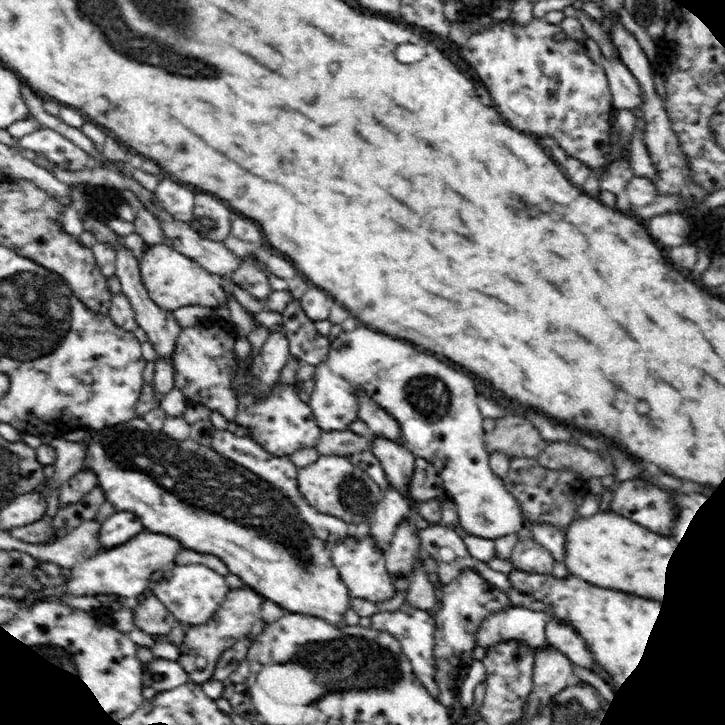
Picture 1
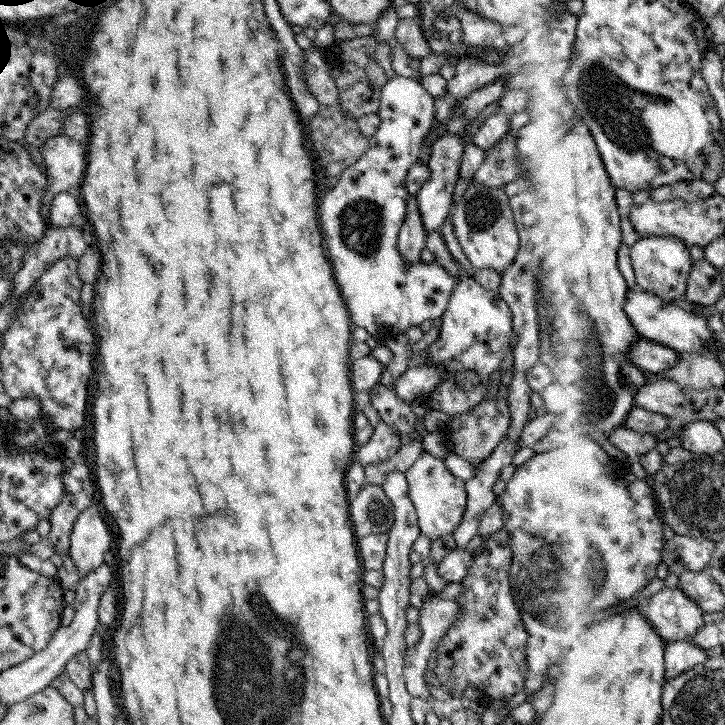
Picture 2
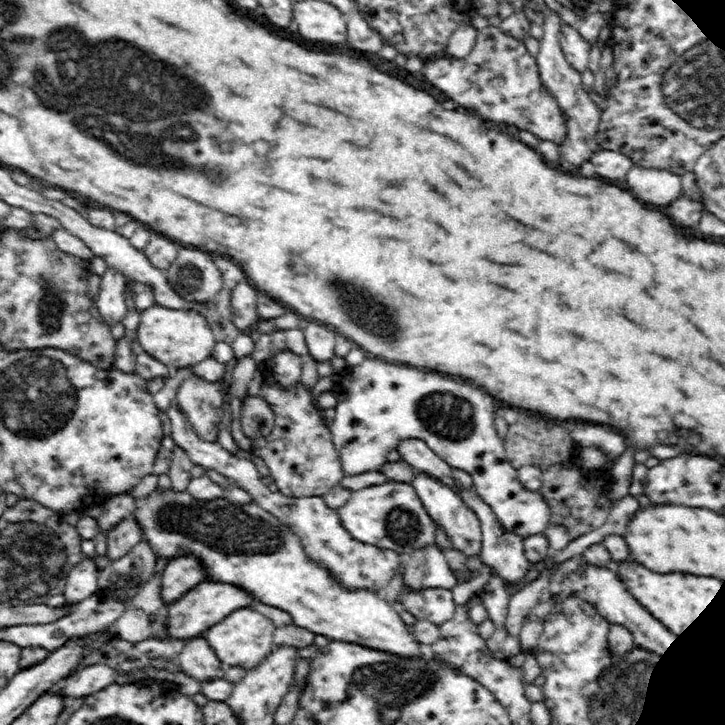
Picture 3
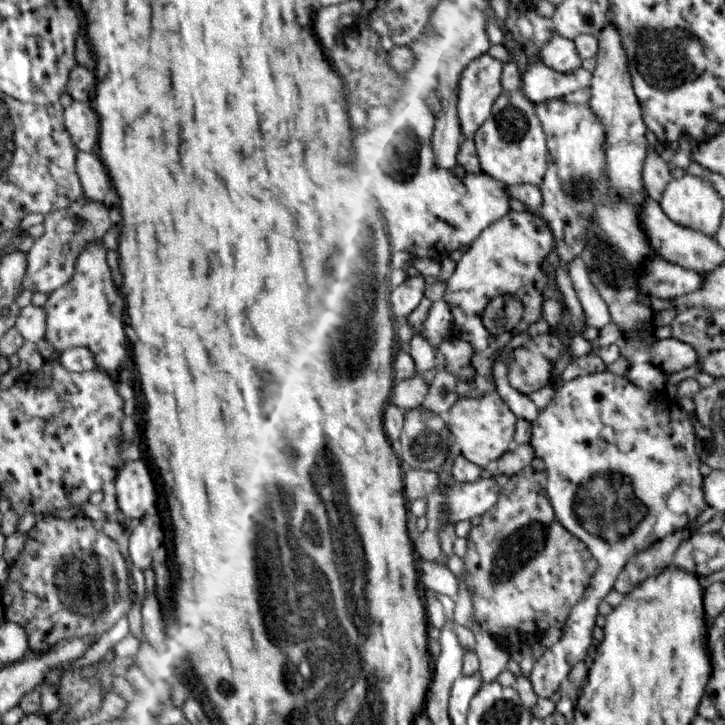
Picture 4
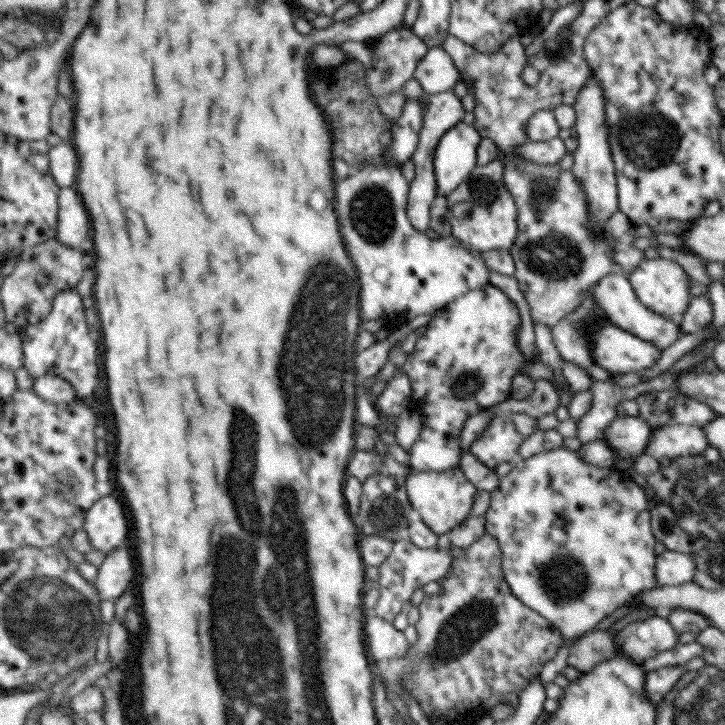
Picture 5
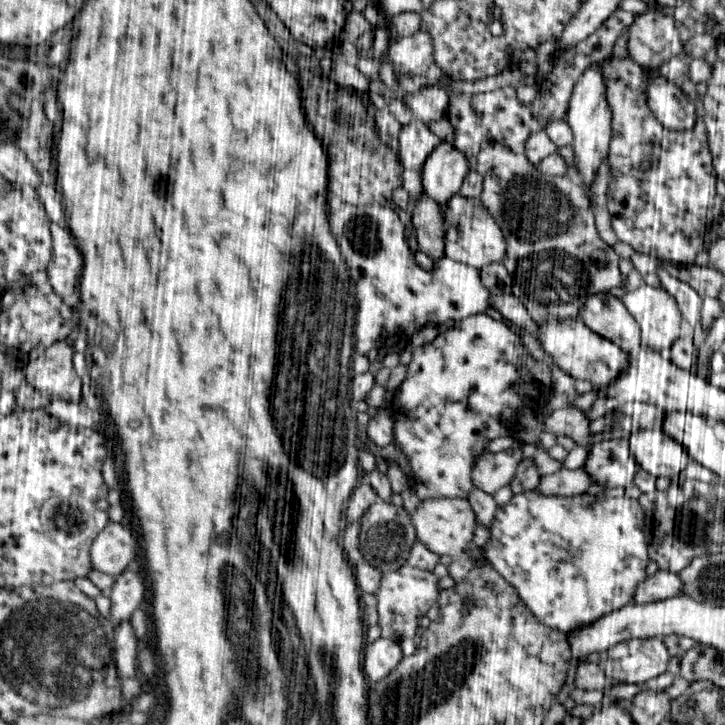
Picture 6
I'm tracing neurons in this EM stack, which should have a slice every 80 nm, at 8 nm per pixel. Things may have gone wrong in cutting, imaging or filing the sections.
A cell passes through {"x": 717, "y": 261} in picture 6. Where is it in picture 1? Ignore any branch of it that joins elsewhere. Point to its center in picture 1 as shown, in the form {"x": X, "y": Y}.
{"x": 200, "y": 648}

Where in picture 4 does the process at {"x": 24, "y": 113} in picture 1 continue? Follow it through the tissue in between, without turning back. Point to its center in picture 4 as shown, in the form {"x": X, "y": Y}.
{"x": 465, "y": 688}

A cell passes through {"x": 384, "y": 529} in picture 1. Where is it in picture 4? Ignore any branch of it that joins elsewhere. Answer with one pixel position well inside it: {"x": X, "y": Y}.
{"x": 540, "y": 84}

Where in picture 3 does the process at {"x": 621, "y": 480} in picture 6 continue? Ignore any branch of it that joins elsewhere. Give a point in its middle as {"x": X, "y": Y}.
{"x": 125, "y": 535}

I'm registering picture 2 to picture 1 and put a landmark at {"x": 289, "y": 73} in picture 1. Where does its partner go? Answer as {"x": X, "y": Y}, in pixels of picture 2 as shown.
{"x": 205, "y": 547}

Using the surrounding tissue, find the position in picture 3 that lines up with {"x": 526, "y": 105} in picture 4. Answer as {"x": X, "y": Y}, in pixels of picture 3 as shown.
{"x": 413, "y": 551}

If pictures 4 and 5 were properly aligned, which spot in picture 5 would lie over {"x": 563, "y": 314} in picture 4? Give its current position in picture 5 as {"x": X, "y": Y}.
{"x": 526, "y": 386}

